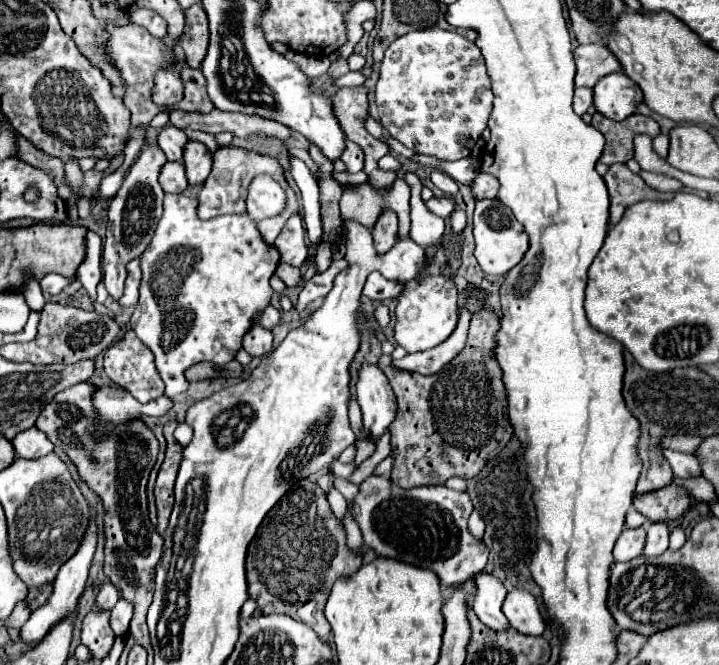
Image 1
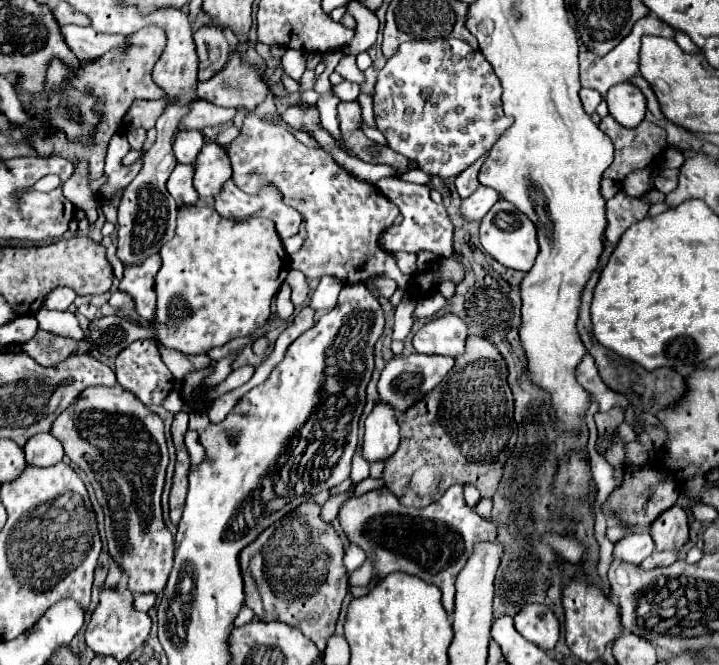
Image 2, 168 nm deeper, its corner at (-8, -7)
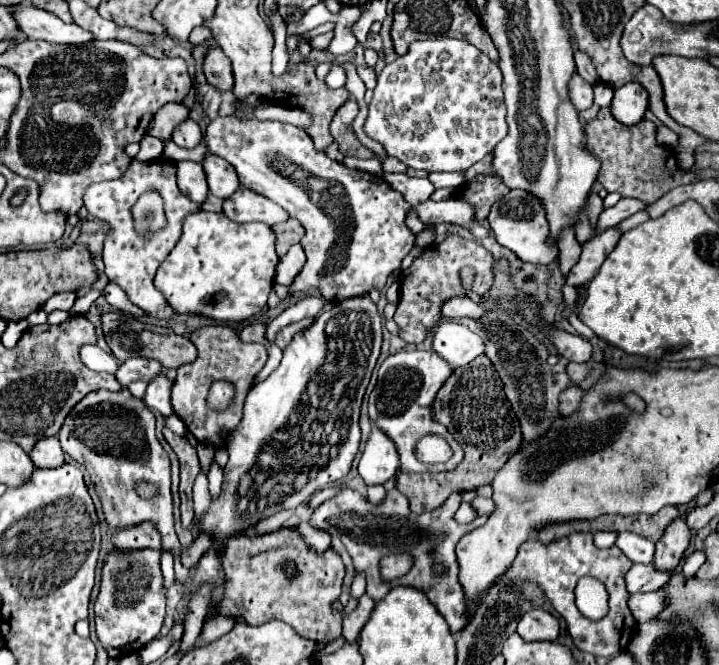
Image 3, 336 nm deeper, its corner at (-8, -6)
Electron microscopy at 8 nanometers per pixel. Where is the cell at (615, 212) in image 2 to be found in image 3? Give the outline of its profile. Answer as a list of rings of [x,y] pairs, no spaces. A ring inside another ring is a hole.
[[[613,227],[613,229],[607,229],[605,233],[601,233],[599,237],[587,241],[583,245],[583,253],[581,253],[579,263],[567,275],[567,283],[573,287],[589,283],[589,279],[593,279],[597,275],[597,271],[603,265],[603,261],[607,259],[607,255],[615,249],[619,235],[621,233]]]

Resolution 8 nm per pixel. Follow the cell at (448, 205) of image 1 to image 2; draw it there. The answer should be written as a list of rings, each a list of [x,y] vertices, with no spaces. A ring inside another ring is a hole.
[[[395,176],[391,178],[383,178],[375,184],[393,204],[397,204],[397,208],[403,214],[403,222],[399,226],[391,226],[389,230],[383,232],[381,236],[381,246],[387,252],[417,252],[417,250],[429,250],[433,252],[437,258],[447,258],[453,256],[453,224],[451,218],[445,210],[443,204],[435,204],[429,198],[427,186],[421,184],[409,184],[409,182],[401,182]]]

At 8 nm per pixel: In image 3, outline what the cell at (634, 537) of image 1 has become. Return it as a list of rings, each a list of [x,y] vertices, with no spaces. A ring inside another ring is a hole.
[[[619,533],[615,543],[633,563],[651,563],[655,553],[655,543],[647,537],[635,535],[635,533]]]

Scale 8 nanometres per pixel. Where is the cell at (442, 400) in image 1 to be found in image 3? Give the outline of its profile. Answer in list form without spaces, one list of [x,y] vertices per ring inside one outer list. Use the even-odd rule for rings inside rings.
[[[479,355],[469,365],[455,369],[453,375],[447,379],[447,383],[441,387],[433,403],[433,409],[435,409],[435,419],[443,423],[451,433],[455,433],[455,439],[463,445],[465,459],[455,471],[447,473],[409,475],[397,471],[397,489],[409,497],[411,511],[415,513],[433,511],[451,493],[463,493],[477,489],[481,485],[489,485],[495,473],[519,449],[523,439],[519,421],[515,419],[511,403],[503,393],[501,379],[495,373],[487,355]]]

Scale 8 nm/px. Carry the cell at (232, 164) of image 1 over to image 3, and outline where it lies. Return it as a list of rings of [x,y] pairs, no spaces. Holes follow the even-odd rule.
[[[241,187],[223,203],[223,213],[235,223],[249,223],[249,221],[263,221],[267,225],[275,225],[287,221],[289,215],[277,203],[271,203],[259,193],[247,191]]]

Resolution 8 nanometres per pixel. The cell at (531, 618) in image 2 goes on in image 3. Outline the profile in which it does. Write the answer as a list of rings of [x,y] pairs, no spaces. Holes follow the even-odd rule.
[[[533,609],[519,621],[517,633],[523,641],[555,641],[559,637],[559,621],[543,609]]]

